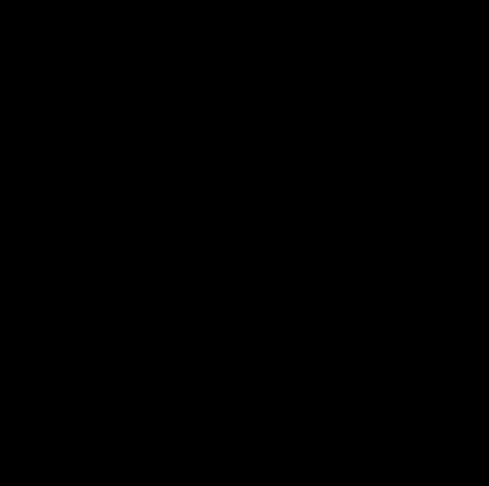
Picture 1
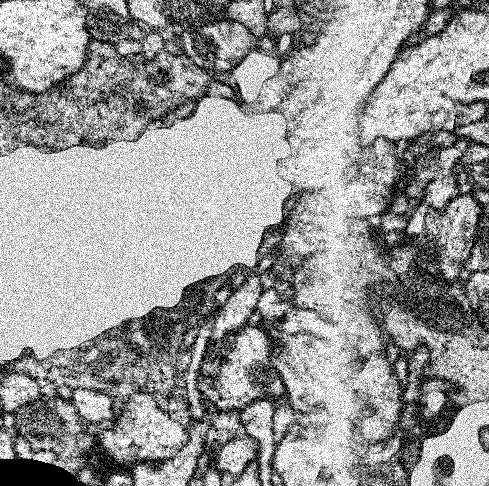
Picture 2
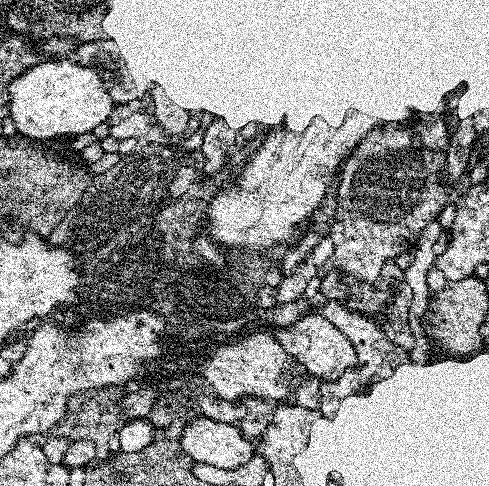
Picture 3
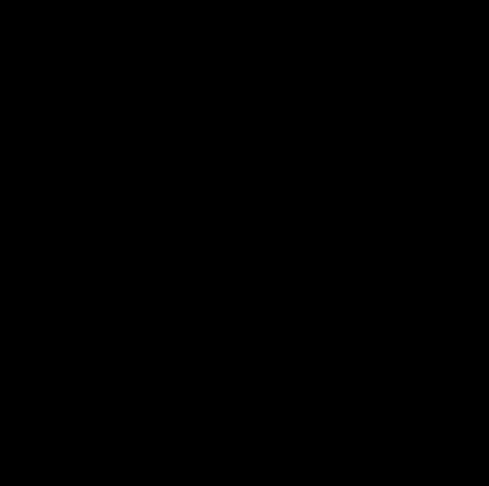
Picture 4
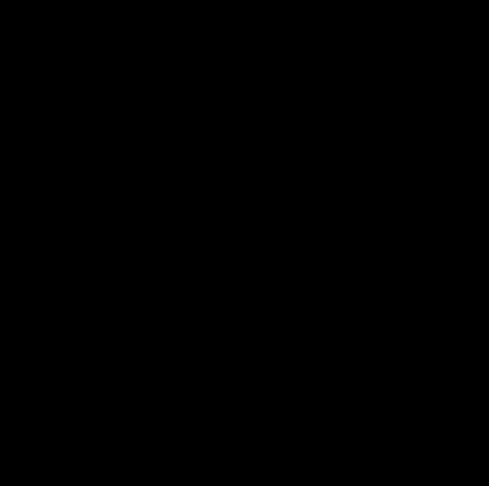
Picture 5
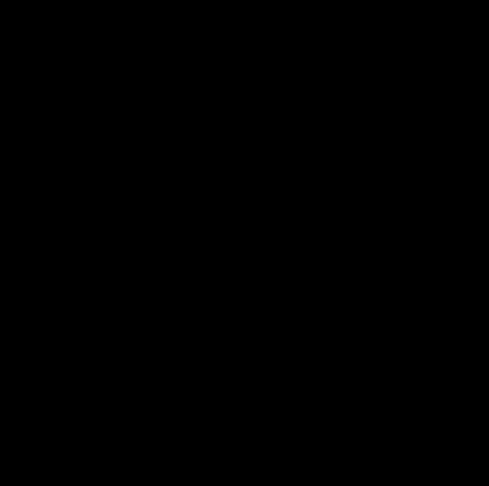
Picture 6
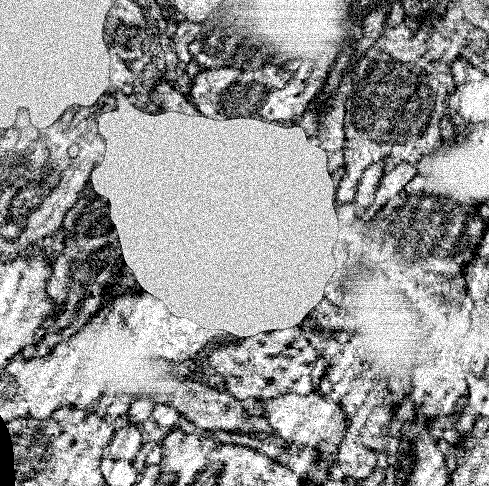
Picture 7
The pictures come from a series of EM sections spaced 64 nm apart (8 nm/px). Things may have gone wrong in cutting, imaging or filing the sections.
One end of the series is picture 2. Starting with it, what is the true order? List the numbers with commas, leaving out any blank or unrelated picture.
2, 3, 7

